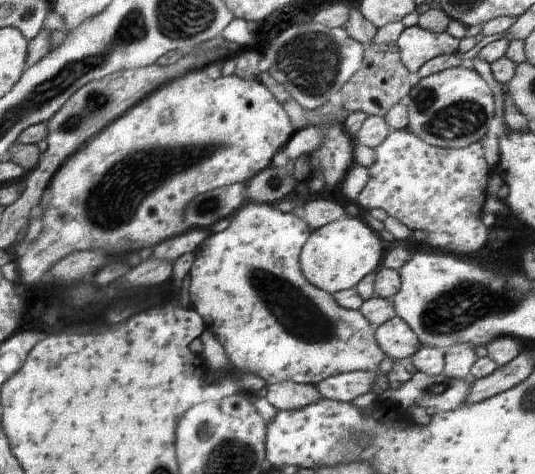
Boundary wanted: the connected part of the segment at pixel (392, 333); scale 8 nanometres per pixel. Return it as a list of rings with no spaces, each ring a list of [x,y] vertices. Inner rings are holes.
[[[398,316],[375,328],[375,340],[386,357],[402,363],[408,361],[422,346],[418,336]]]

